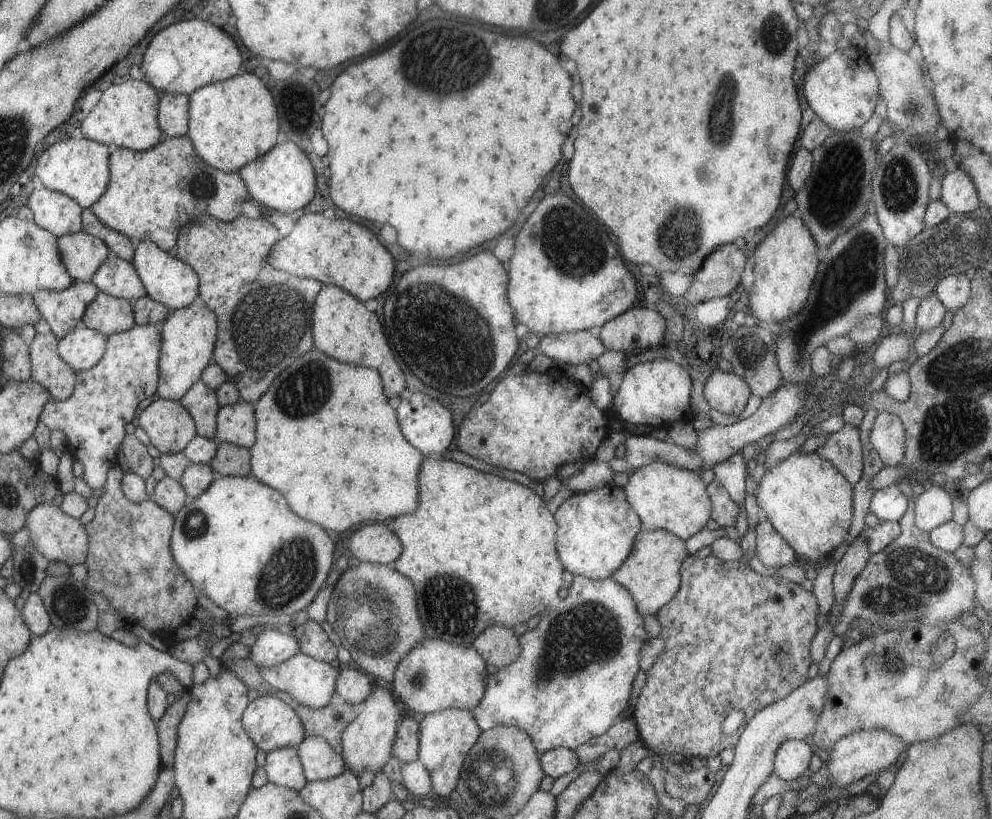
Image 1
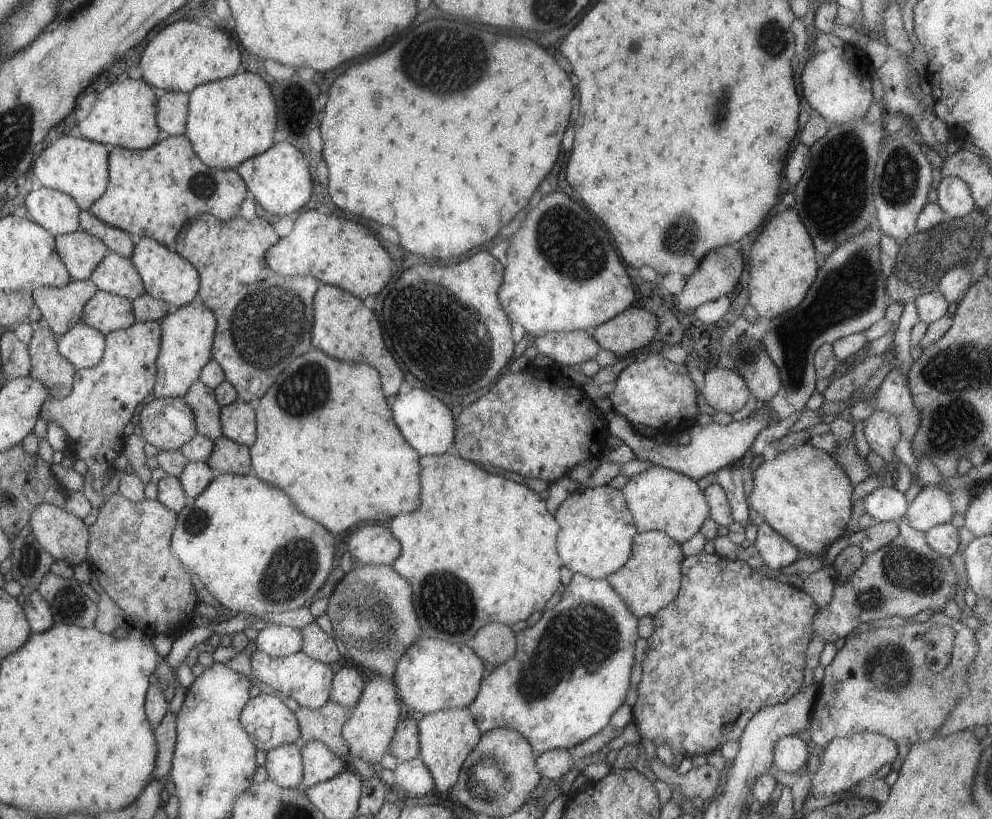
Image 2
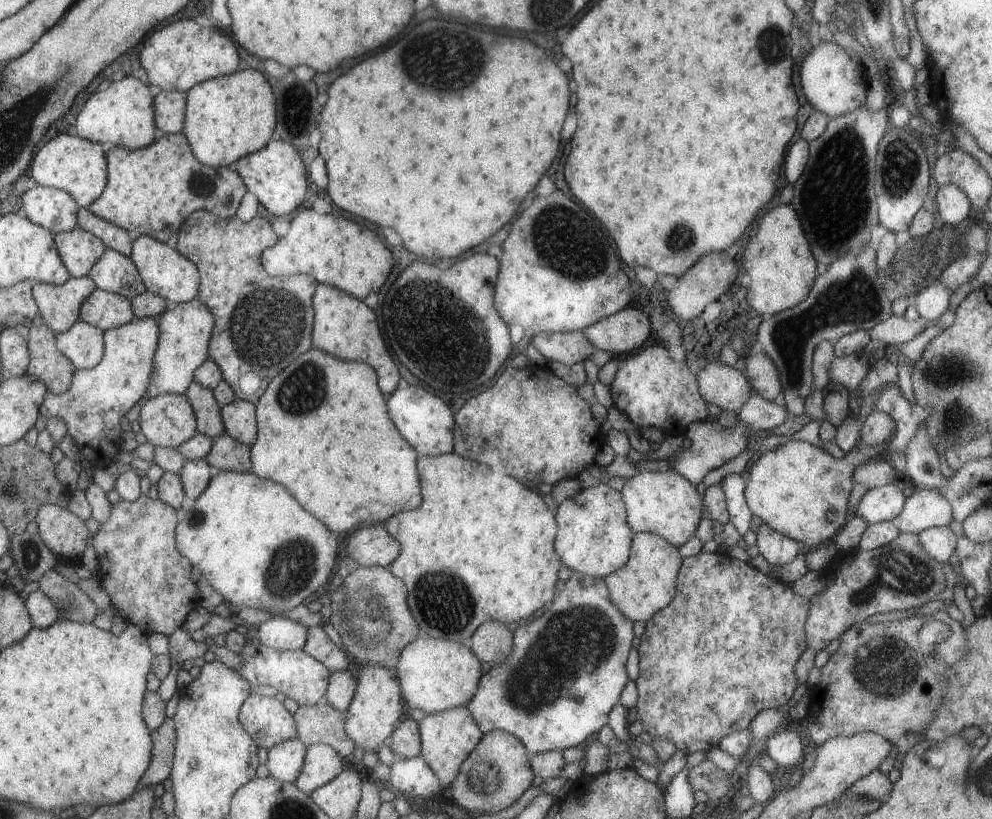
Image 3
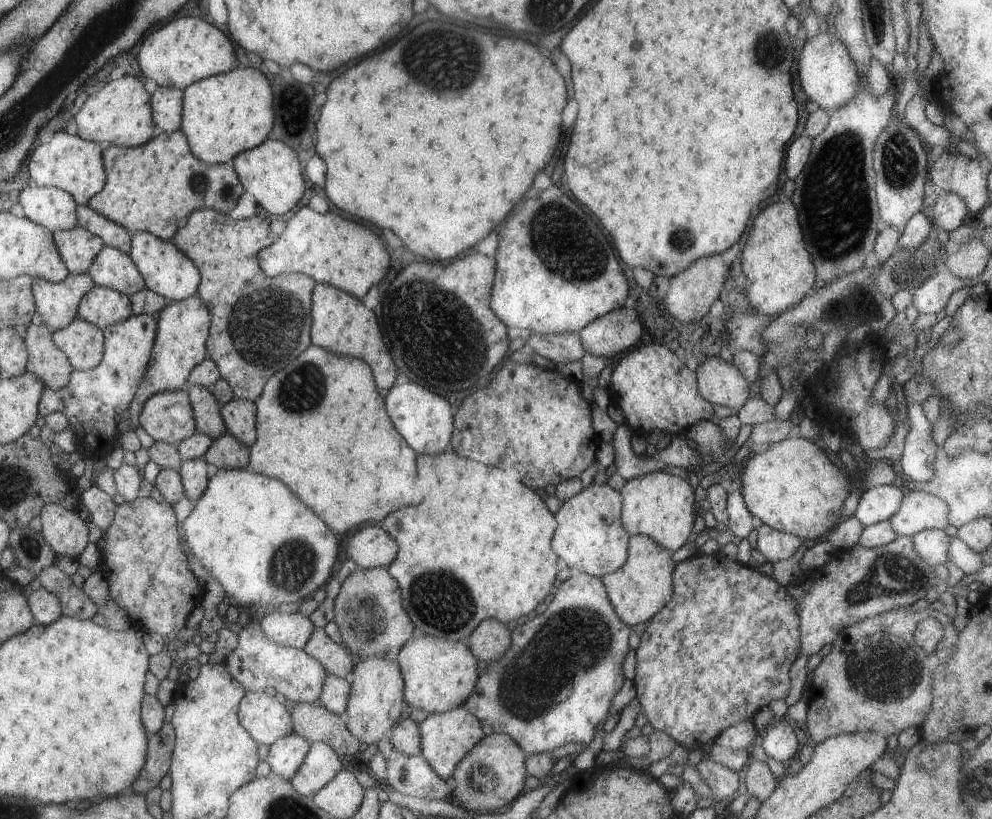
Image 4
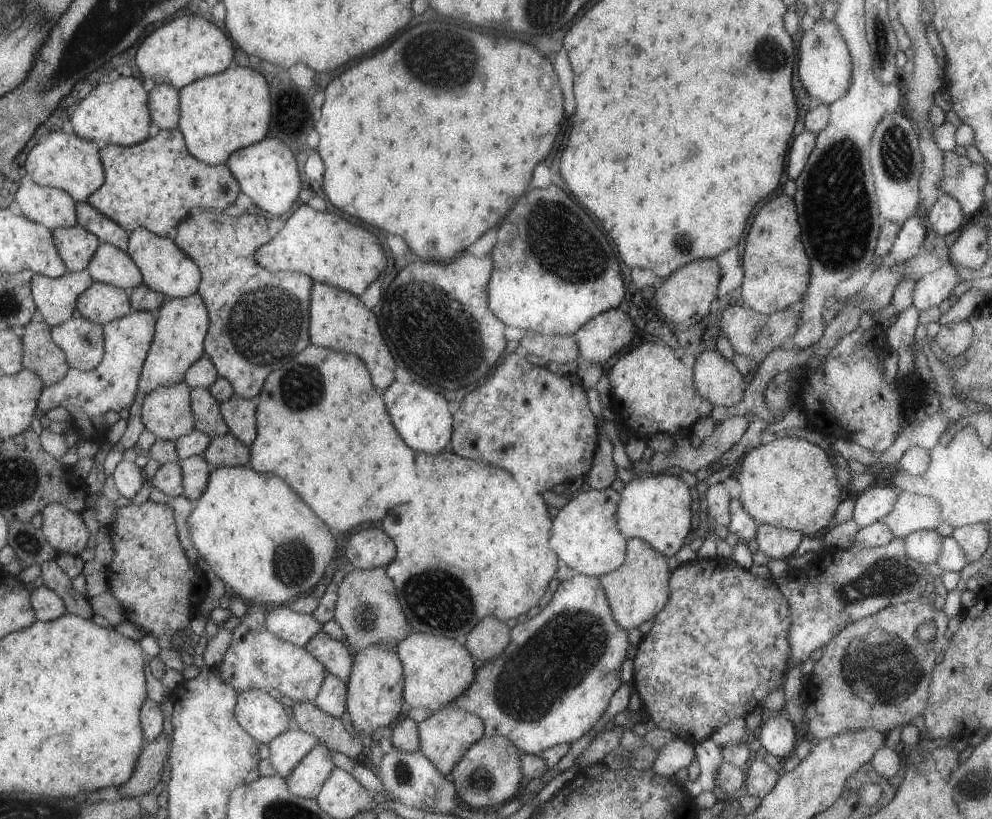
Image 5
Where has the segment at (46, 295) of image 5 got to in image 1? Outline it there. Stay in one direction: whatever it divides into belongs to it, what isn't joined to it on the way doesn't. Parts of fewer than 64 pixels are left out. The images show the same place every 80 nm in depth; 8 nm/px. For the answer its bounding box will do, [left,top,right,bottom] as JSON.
[32,281,99,340]

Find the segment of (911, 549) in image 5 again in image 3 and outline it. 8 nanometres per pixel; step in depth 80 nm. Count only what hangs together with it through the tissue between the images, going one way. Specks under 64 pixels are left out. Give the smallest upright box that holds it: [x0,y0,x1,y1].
[917,527,956,564]

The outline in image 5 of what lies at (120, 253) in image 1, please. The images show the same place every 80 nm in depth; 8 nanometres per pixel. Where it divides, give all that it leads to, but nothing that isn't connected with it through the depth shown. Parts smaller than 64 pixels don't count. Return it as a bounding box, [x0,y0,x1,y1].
[75,129,240,252]

